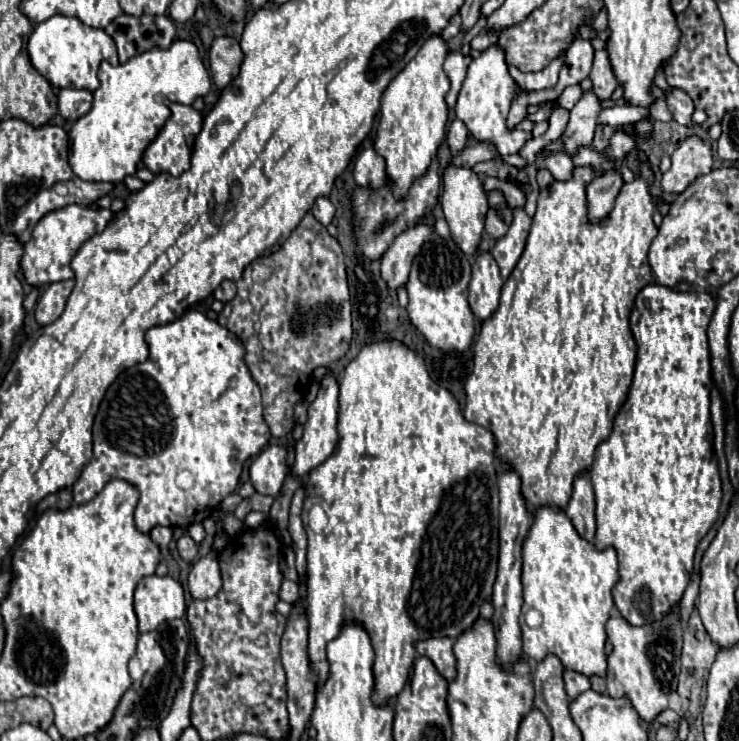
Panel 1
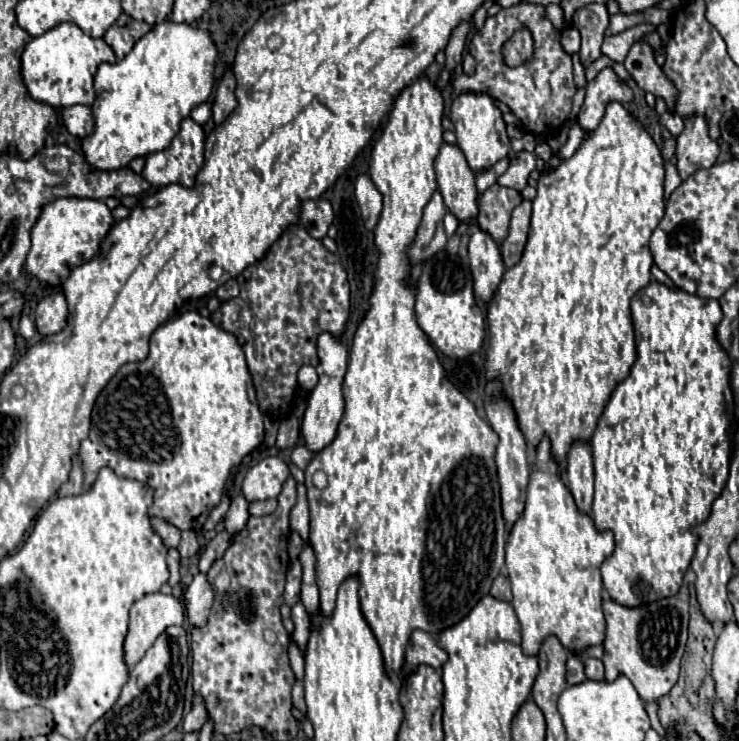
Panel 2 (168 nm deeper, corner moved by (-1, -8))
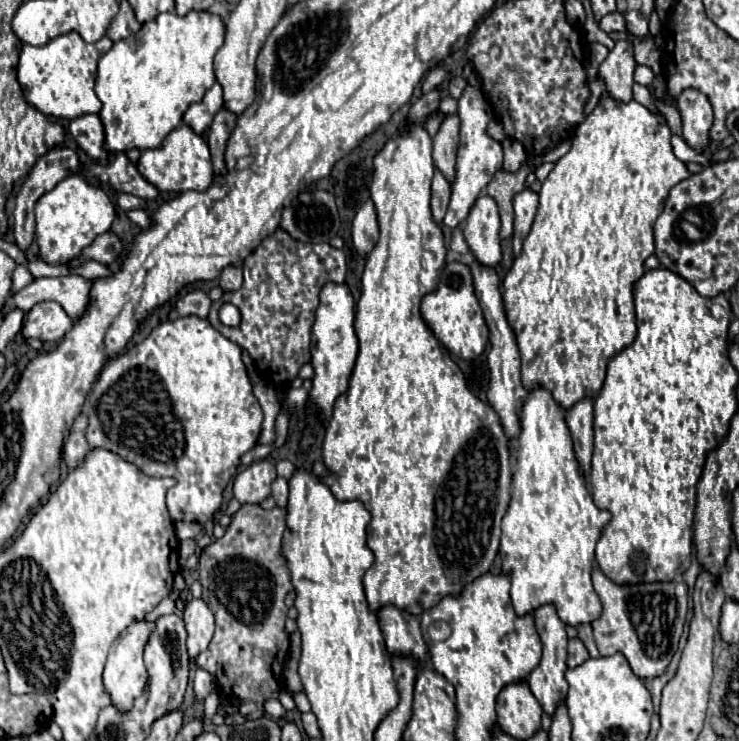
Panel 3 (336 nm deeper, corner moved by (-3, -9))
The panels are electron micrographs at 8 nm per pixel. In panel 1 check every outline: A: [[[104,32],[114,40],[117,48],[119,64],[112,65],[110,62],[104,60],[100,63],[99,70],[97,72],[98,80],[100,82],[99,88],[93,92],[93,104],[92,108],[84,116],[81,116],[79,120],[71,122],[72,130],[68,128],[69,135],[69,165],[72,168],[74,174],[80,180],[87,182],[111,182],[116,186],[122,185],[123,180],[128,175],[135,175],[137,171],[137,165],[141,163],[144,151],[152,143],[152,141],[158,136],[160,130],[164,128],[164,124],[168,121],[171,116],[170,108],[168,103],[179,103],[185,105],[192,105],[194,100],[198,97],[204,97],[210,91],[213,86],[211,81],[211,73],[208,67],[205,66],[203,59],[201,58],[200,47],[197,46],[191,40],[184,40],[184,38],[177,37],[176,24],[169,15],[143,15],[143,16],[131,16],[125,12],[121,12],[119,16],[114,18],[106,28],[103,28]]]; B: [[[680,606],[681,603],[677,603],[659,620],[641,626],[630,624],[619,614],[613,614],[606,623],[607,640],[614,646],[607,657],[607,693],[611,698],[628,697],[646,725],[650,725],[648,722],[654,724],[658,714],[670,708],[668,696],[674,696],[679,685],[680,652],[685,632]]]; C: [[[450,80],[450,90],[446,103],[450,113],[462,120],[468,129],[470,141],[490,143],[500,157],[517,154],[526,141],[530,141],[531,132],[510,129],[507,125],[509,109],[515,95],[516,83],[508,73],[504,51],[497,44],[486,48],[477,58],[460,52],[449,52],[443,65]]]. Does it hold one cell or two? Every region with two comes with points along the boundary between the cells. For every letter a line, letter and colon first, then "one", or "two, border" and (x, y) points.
A: two, border (177, 37), (167, 47), (154, 45), (119, 63)
B: one
C: two, border (473, 58), (460, 84), (452, 112)

